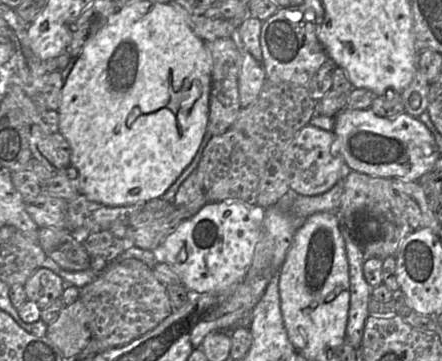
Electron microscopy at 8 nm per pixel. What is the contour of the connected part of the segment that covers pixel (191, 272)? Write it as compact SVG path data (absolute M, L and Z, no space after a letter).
M240 199L208 202L165 238L158 253L178 273L188 291L223 291L246 275L261 239L265 214L263 207Z

